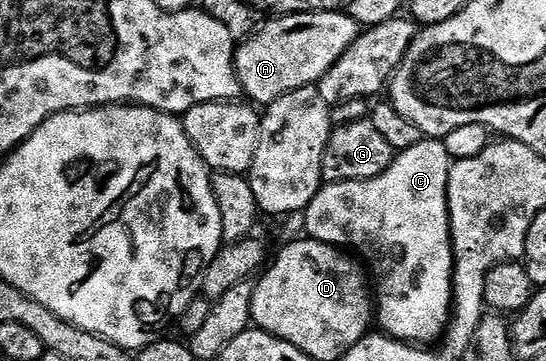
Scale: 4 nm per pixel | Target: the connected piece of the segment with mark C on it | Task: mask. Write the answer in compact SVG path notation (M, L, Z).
M426 137L414 145L414 149L399 152L390 169L378 177L366 181L324 183L302 213L307 238L355 253L366 264L371 278L380 279L374 283L375 322L380 322L379 330L383 334L404 343L435 344L447 332L452 317L454 257L448 216L448 174L453 162L446 153L444 142Z

